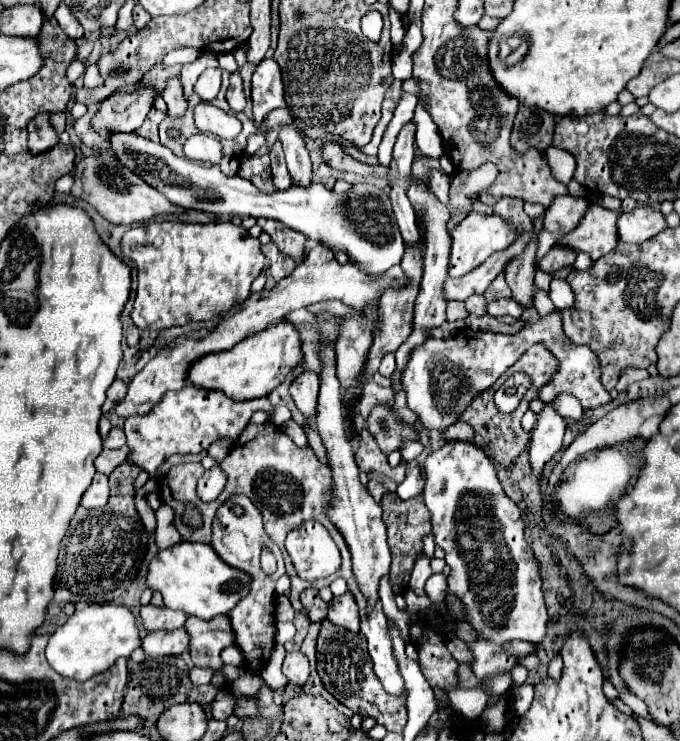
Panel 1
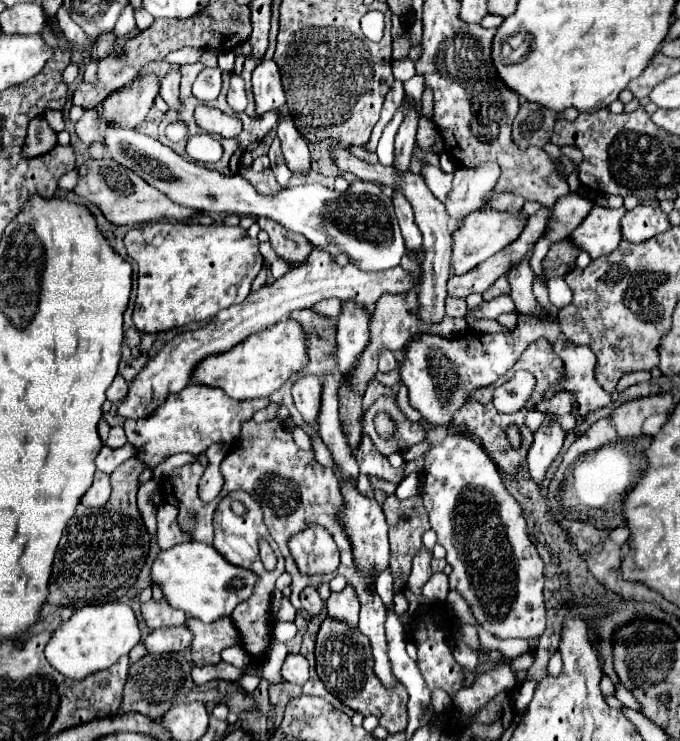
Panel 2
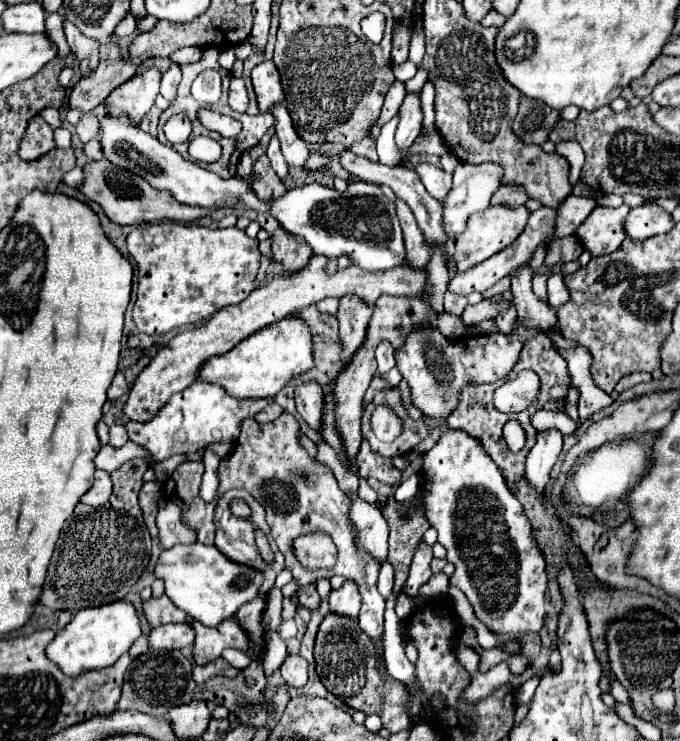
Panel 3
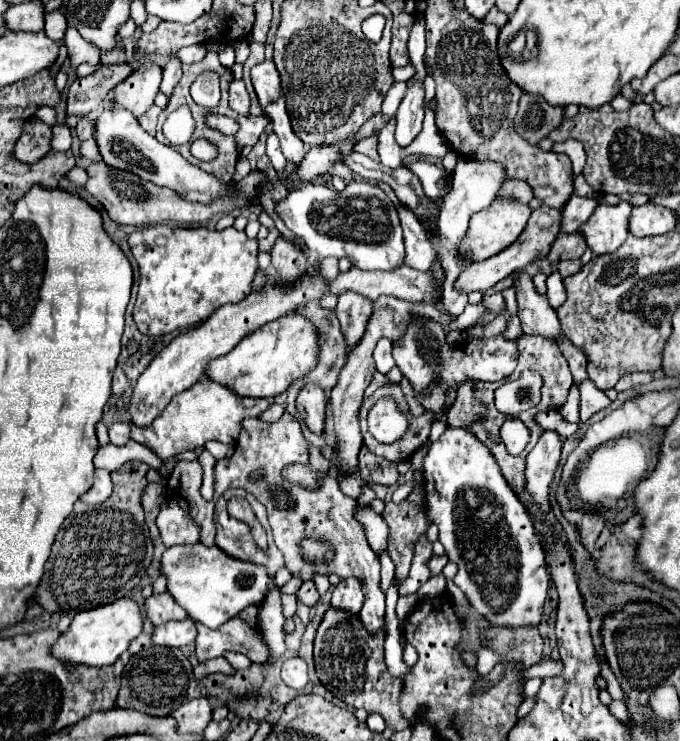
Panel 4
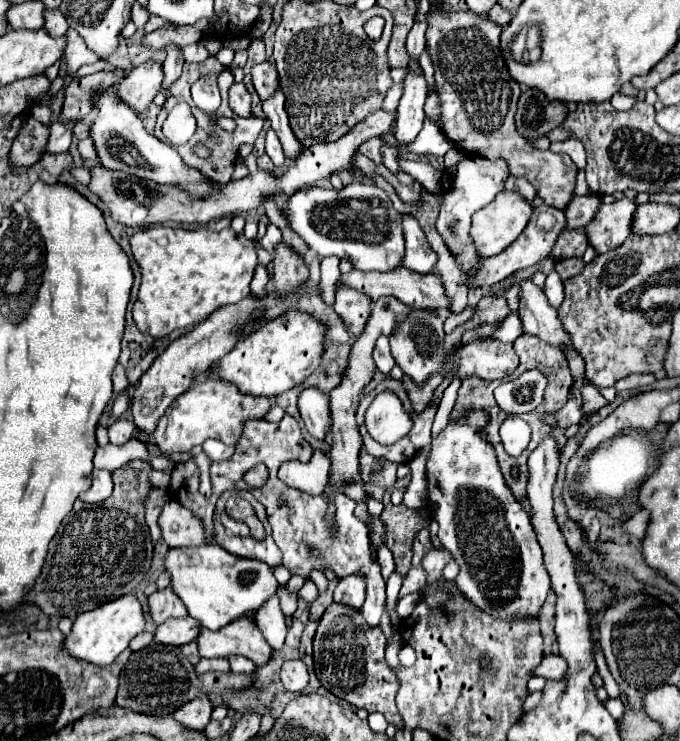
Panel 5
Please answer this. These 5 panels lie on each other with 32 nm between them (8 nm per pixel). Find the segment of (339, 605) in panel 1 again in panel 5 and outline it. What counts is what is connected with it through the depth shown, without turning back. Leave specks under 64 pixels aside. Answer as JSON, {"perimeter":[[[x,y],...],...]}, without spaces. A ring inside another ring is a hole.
{"perimeter":[[[358,574],[340,578],[336,590],[334,590],[334,602],[350,604],[354,608],[360,608],[366,598],[366,578]]]}

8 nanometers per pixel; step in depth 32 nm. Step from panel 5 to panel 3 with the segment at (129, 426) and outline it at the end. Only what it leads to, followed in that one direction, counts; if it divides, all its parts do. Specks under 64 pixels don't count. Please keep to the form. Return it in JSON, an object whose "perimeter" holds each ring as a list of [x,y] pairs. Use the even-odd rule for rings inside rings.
{"perimeter":[[[114,424],[110,428],[110,444],[112,446],[124,446],[128,442],[128,432],[124,424]]]}

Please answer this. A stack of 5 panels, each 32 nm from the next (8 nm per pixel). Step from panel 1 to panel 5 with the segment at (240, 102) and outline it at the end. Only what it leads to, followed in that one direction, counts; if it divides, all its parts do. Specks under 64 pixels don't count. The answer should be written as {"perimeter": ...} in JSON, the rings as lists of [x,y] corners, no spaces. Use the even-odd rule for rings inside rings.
{"perimeter":[[[232,84],[232,88],[230,88],[230,108],[240,118],[252,116],[252,112],[250,112],[250,92],[246,90],[244,84]]]}

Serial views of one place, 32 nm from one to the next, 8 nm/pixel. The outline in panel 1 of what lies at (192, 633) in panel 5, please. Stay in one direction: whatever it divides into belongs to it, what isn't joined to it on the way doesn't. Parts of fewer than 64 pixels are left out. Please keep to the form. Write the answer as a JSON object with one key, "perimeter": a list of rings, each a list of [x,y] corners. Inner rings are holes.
{"perimeter":[[[178,628],[176,632],[150,632],[142,640],[146,656],[176,656],[182,654],[190,644],[188,632]]]}

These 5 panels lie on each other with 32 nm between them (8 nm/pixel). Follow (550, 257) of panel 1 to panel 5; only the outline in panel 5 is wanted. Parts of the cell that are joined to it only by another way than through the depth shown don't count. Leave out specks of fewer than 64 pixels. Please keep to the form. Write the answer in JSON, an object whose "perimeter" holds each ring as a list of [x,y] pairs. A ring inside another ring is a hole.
{"perimeter":[[[562,230],[554,248],[552,248],[552,258],[570,258],[570,256],[582,256],[584,250],[588,248],[588,240],[586,240],[586,232],[584,230]]]}

